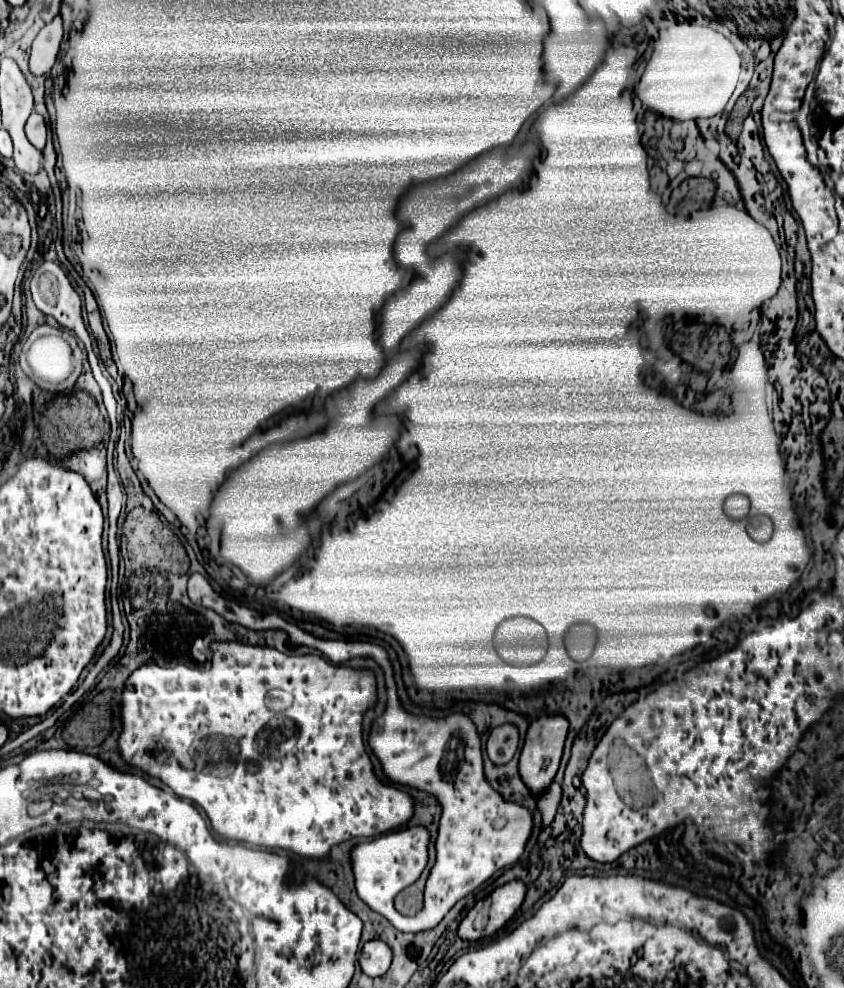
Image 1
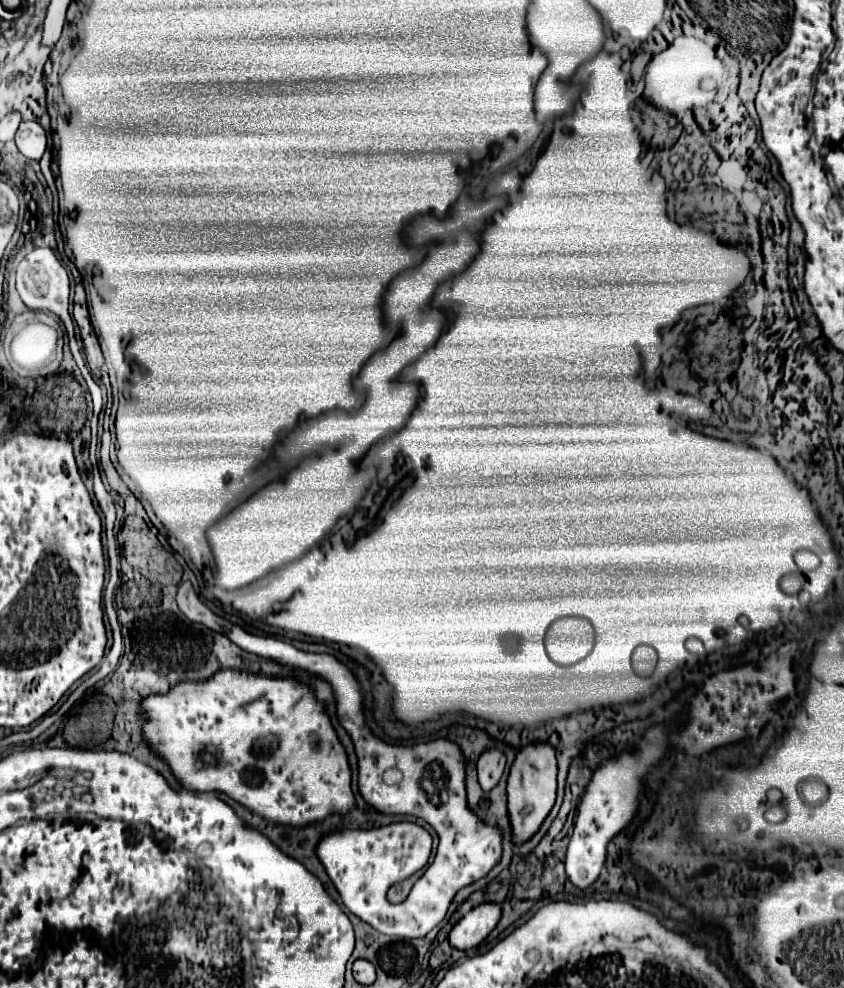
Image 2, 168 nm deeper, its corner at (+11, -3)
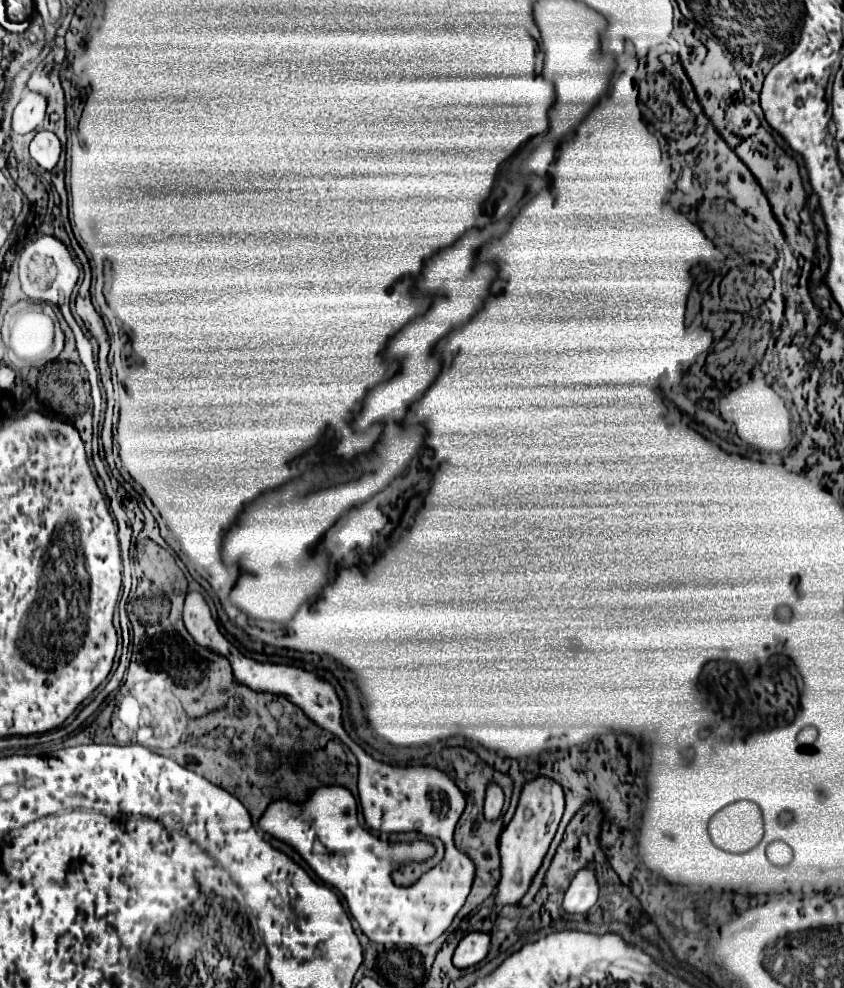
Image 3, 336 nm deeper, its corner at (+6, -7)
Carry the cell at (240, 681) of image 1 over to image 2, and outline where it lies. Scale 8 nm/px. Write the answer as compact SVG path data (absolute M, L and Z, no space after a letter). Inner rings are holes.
M221 670L217 676L205 680L205 682L199 682L199 684L177 684L171 692L167 694L155 694L155 696L149 696L143 700L143 710L147 712L147 724L145 724L145 740L149 742L151 750L157 752L171 768L171 772L175 774L175 778L185 786L185 788L191 788L191 790L199 790L199 792L205 792L205 790L221 790L225 792L227 796L231 796L233 800L241 802L243 806L247 806L249 810L257 812L259 816L265 816L265 818L271 818L275 822L283 822L283 824L291 824L291 826L305 826L313 820L319 820L319 818L325 818L327 814L331 812L337 812L337 814L345 814L349 810L355 808L355 798L353 798L353 792L351 789L351 770L349 770L349 762L347 762L347 756L345 756L345 750L333 730L333 726L329 724L329 716L325 714L323 706L315 700L315 696L307 690L307 686L295 678L289 678L289 680L275 680L275 678L269 678L265 676L263 672L257 672L257 674L249 674L249 672L235 672L235 670ZM221 676L227 680L225 688L221 686ZM211 746L217 746L217 756L213 756L211 750L207 750ZM207 750L207 756L201 756L203 752ZM207 760L207 762L205 762ZM333 770L333 772L331 772Z

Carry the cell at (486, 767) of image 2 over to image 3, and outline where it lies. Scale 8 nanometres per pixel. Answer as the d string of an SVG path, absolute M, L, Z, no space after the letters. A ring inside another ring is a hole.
M490 782L486 788L486 802L484 802L484 814L488 820L496 820L502 812L502 804L504 804L504 792L502 786L498 786L496 782Z

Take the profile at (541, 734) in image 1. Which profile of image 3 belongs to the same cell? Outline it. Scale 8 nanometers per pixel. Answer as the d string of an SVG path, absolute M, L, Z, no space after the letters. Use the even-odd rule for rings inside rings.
M546 776L534 778L524 784L518 800L518 808L514 818L508 822L500 836L500 856L502 856L502 880L498 884L496 906L502 908L504 904L516 904L524 896L530 886L532 876L542 864L544 854L556 834L558 822L564 812L564 792L562 786Z

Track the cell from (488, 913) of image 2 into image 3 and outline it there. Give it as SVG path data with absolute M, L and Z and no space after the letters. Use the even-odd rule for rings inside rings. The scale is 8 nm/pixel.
M470 932L460 940L452 962L456 968L474 966L486 958L488 948L490 948L490 932Z

